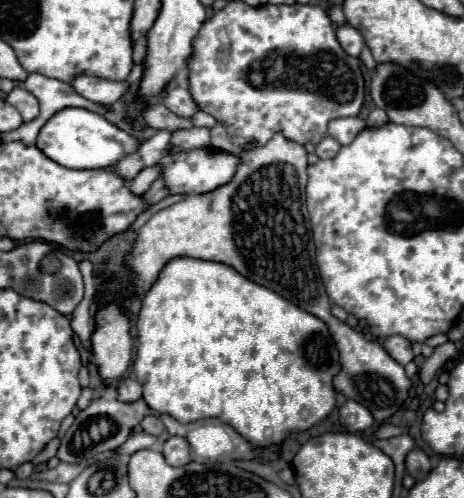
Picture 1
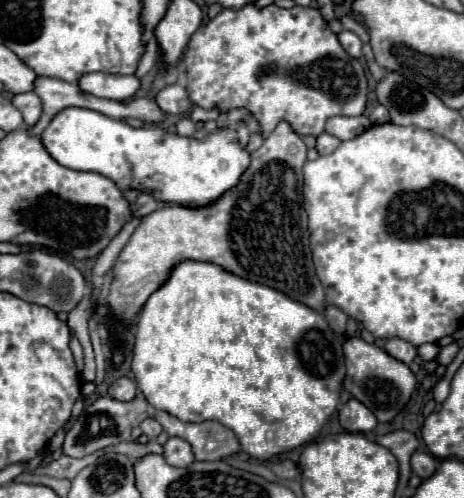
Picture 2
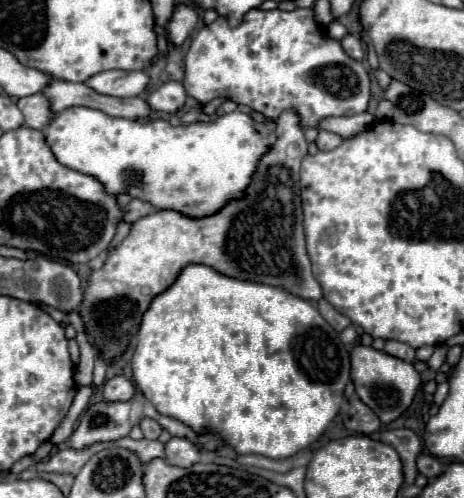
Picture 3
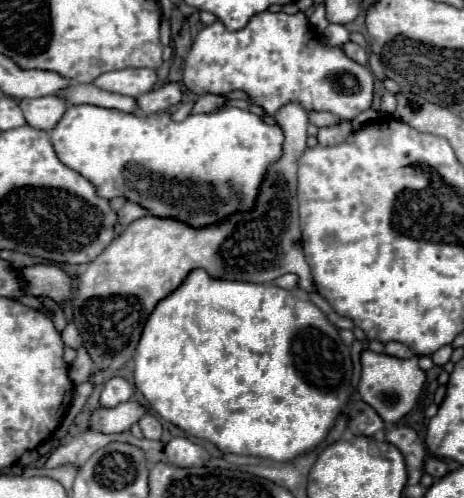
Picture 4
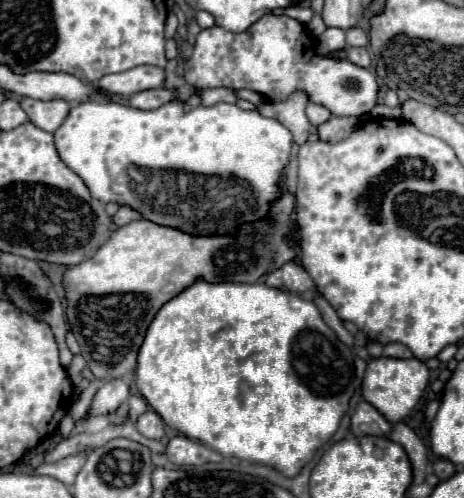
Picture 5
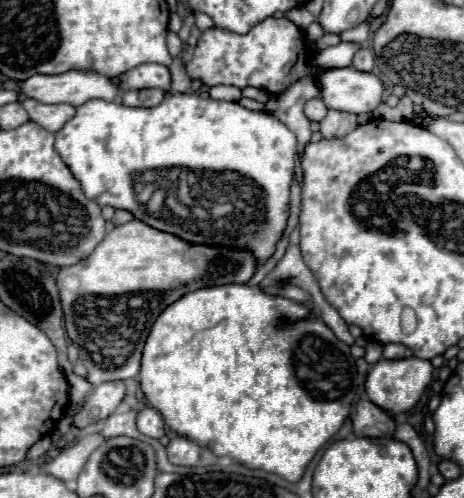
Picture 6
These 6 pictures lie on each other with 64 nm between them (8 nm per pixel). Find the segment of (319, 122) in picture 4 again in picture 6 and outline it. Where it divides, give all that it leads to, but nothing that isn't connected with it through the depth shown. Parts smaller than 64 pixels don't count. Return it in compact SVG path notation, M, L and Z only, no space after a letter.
M312 98L312 100L308 100L304 104L304 114L308 116L308 120L320 122L326 116L326 112L328 112L328 108L326 108L326 104L320 98Z

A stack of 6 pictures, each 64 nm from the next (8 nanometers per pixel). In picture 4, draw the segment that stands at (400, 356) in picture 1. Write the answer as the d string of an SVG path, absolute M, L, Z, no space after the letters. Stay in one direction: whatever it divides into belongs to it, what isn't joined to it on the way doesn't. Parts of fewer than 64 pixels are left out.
M388 342L388 344L384 346L384 352L386 352L388 356L396 356L396 358L412 358L412 356L414 356L412 350L410 350L408 346L400 344L400 342Z

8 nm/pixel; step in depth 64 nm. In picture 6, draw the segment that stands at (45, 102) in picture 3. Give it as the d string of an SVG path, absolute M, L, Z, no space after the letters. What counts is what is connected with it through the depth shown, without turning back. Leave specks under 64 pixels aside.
M24 98L22 106L26 108L30 120L48 132L58 132L76 114L76 108L70 104L42 104L32 98Z

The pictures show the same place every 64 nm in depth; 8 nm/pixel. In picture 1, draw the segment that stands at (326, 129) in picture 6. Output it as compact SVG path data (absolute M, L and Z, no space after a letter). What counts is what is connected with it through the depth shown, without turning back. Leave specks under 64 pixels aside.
M326 136L324 140L320 140L316 144L318 158L332 158L332 156L336 156L338 150L340 150L340 144L336 140L332 140L332 136Z

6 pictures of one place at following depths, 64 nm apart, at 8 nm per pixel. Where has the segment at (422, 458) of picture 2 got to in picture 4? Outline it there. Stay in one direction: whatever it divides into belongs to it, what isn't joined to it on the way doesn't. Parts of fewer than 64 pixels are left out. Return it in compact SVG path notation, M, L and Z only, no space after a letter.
M428 458L424 470L426 470L434 480L440 480L440 478L444 478L444 476L448 474L448 464L446 464L444 460L440 460L440 458Z

